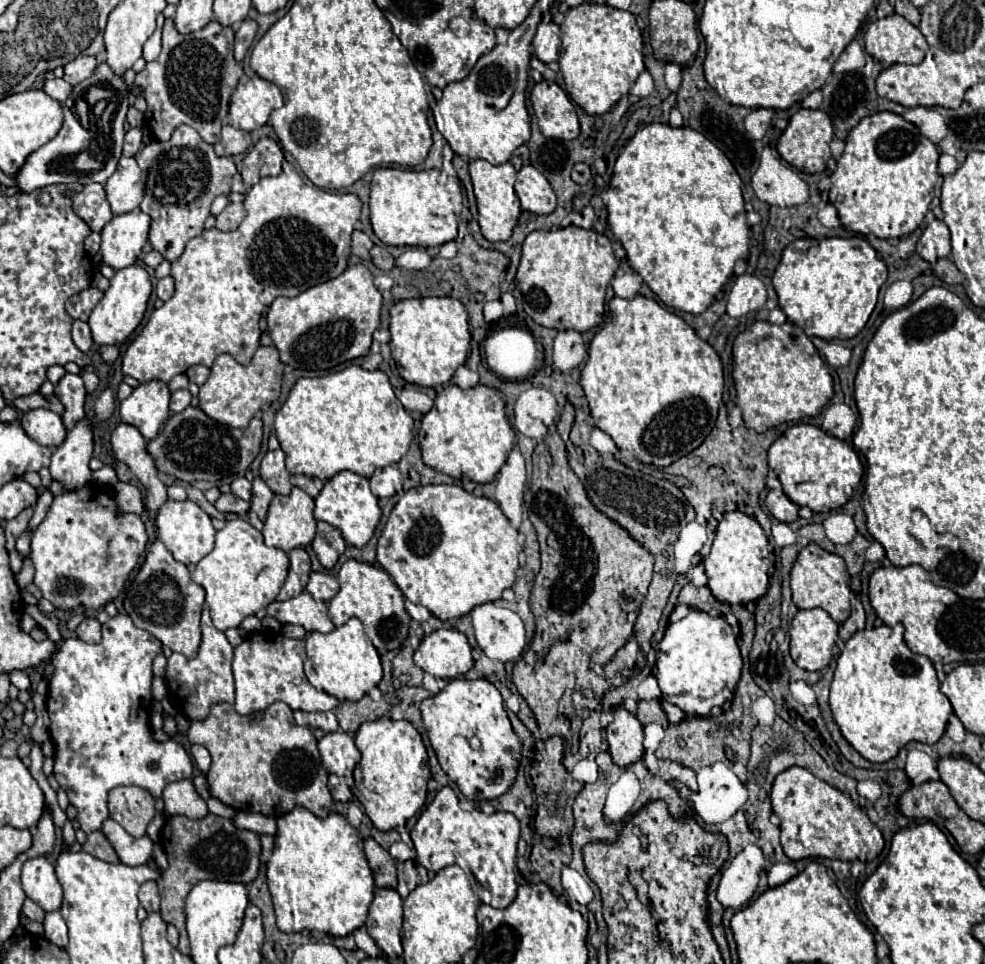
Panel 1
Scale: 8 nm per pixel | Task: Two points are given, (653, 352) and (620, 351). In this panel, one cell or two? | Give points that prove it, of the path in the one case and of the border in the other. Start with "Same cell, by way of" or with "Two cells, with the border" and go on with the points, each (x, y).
Same cell, by way of (637, 350)

